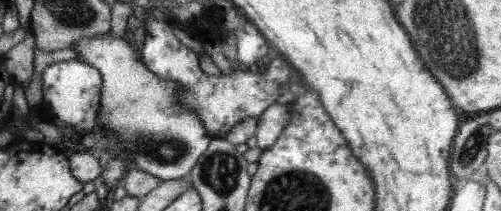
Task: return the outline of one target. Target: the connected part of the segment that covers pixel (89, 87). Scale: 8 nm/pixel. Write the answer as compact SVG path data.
M78 59L53 63L44 70L43 102L49 106L49 116L44 116L52 124L71 126L80 134L90 133L96 126L99 100L103 88L103 78L98 69L80 62Z

